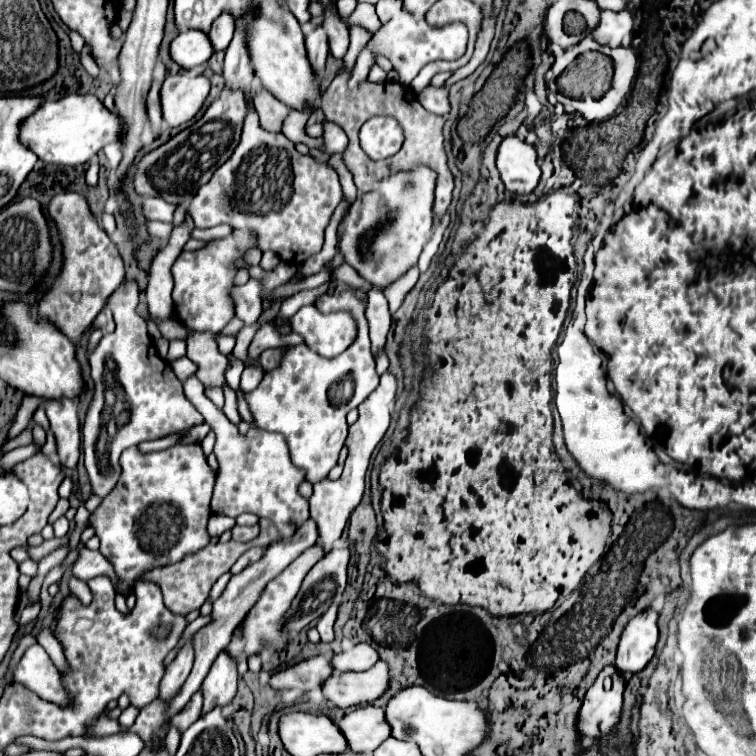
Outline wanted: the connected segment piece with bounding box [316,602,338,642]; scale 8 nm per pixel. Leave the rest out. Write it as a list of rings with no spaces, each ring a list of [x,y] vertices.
[[[334,602],[328,610],[326,610],[326,614],[320,618],[320,622],[318,622],[318,632],[320,632],[320,636],[322,636],[322,642],[332,642],[334,640],[334,622],[336,622],[336,616],[338,616],[338,604]]]

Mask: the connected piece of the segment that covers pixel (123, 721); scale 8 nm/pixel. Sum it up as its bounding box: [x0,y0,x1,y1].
[118,705,138,728]

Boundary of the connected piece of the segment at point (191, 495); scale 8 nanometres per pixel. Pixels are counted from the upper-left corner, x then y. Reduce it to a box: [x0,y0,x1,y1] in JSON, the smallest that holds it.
[92,444,218,592]

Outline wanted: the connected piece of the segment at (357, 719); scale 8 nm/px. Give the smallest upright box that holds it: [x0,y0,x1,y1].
[338,704,392,752]

